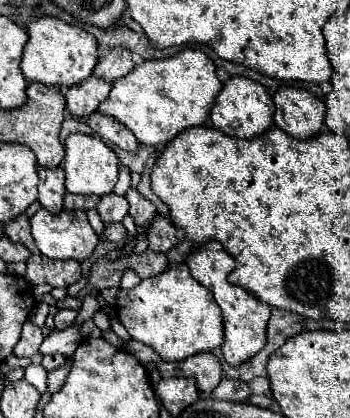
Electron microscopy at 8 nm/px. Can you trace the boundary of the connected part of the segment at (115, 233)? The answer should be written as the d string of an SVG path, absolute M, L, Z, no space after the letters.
M123 223L109 225L109 227L105 229L105 237L107 237L107 241L113 241L113 243L123 243L123 241L127 241L127 229L123 227Z

